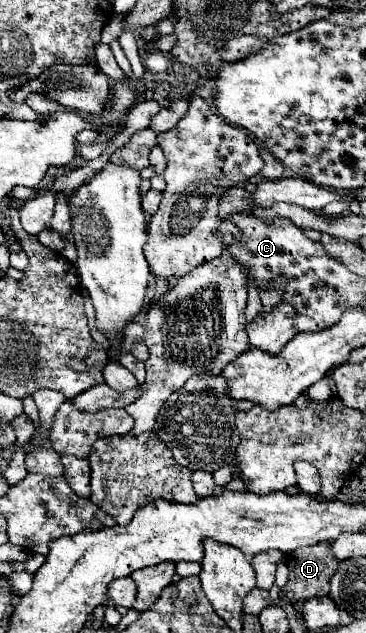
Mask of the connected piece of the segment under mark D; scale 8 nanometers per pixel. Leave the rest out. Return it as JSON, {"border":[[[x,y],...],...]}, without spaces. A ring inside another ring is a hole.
{"border":[[[329,543],[295,549],[293,553],[289,553],[289,581],[279,593],[281,601],[283,603],[301,603],[315,595],[329,595],[329,581],[331,581],[333,573],[337,571],[337,565],[339,565],[339,561],[333,557]]]}

